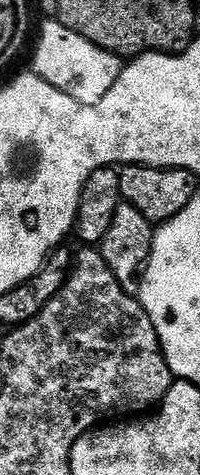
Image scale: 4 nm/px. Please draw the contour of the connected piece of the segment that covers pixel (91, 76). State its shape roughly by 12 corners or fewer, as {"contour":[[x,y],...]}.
{"contour":[[52,20],[32,69],[93,106],[119,80],[122,59]]}

